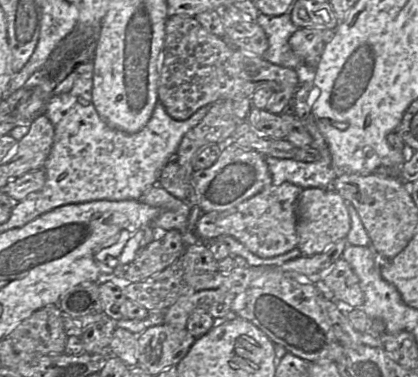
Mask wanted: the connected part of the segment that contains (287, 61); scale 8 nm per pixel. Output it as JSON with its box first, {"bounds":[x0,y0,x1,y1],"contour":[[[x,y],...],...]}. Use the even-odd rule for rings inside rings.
{"bounds":[256,11,302,71],"contour":[[[287,11],[280,16],[260,13],[256,22],[263,28],[268,38],[268,49],[262,57],[272,64],[302,71],[302,61],[289,45],[289,39],[299,29]]]}

